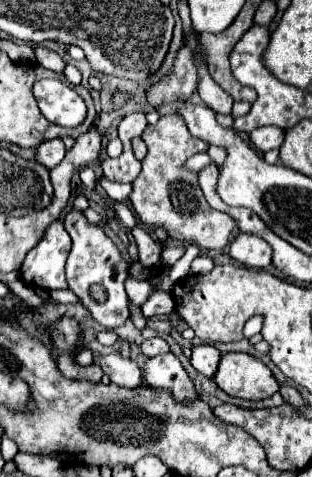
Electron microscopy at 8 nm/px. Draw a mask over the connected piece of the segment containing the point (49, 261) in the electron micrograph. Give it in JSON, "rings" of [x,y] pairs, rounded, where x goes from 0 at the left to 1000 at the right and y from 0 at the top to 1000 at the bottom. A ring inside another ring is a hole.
{"rings":[[[196,465],[163,470],[131,507],[80,537],[67,553],[67,579],[87,595],[138,604],[215,604],[208,545],[228,520],[228,495]]]}

